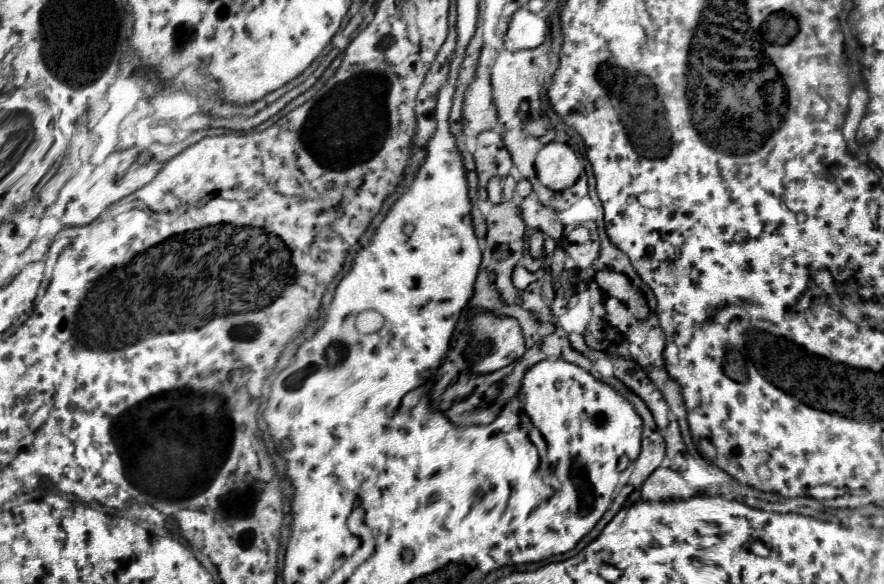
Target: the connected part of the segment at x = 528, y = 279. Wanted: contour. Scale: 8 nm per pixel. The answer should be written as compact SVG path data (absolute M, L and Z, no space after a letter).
M516 266L512 272L513 285L518 290L524 290L530 283L540 280L546 273L546 267L532 273L521 266Z

